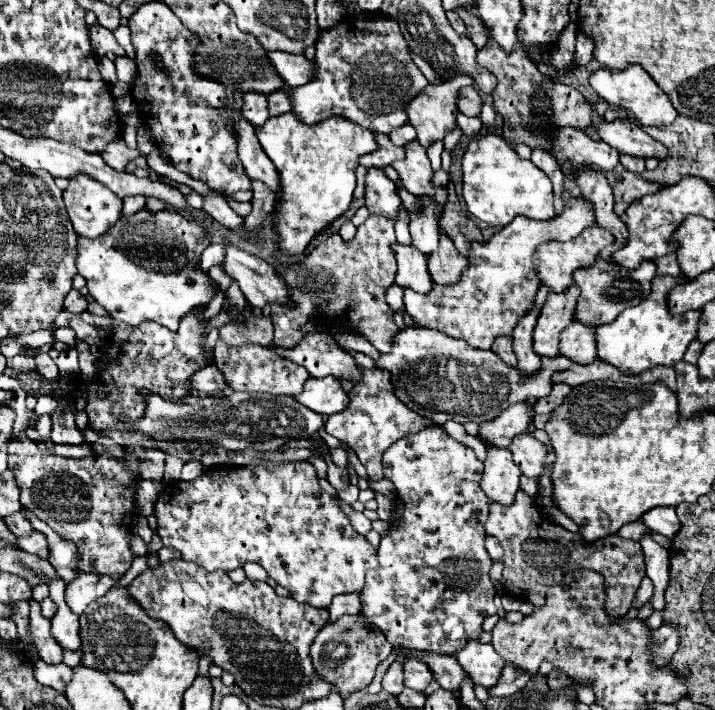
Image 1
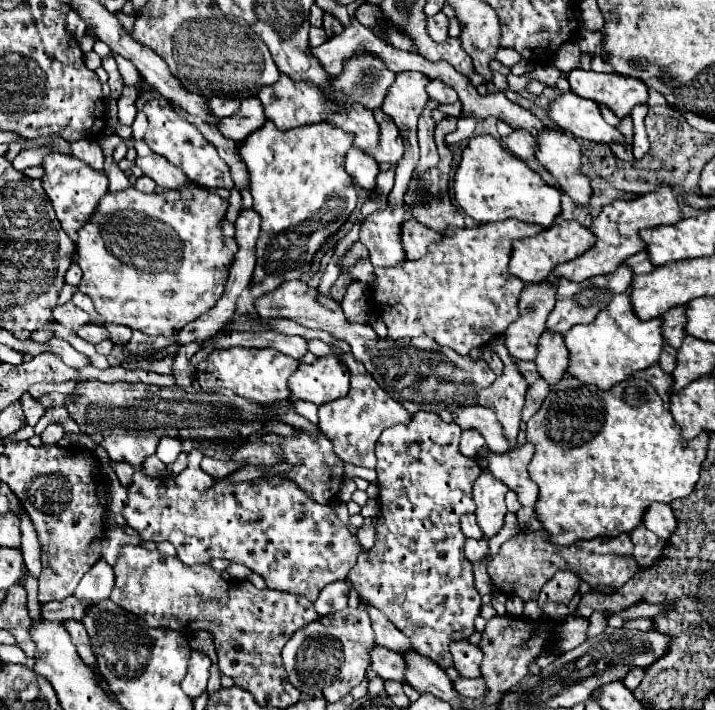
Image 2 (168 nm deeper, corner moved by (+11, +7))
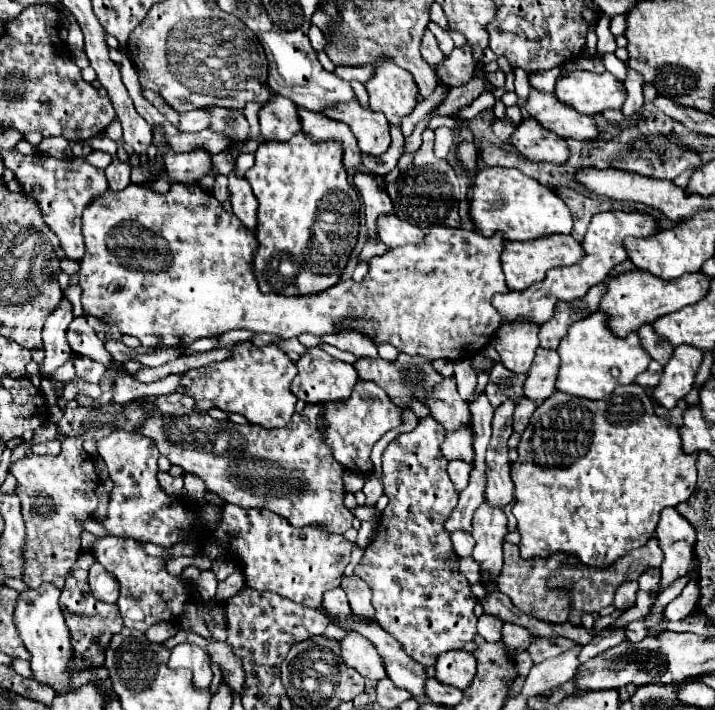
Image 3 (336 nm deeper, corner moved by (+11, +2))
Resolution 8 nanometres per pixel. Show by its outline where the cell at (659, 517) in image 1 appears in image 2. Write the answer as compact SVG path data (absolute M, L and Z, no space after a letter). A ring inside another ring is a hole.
M653 503L645 517L643 517L643 525L653 531L661 541L669 541L669 537L675 533L677 529L677 521L675 521L675 515L673 515L673 509L671 505L665 505L665 503Z

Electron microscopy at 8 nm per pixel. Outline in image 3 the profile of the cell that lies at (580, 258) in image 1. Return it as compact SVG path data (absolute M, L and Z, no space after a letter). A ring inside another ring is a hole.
M553 234L549 238L537 238L537 242L505 242L505 250L501 254L503 272L507 286L511 290L525 290L535 282L541 282L547 270L557 266L573 266L585 256L581 242L577 242L571 234Z

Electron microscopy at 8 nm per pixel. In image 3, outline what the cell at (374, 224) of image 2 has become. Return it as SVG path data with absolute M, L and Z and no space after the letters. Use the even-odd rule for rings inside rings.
M357 172L355 174L355 186L365 202L365 224L367 224L367 236L369 240L379 240L377 236L377 220L383 214L391 214L393 212L393 204L389 194L385 192L385 188L381 184L375 182L375 176L365 174L365 172Z

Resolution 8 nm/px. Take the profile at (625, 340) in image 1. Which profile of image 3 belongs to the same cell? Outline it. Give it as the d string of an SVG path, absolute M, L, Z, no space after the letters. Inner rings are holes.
M595 312L581 322L573 322L557 352L561 356L561 370L555 388L593 400L601 400L603 396L611 394L617 384L633 382L641 372L647 370L651 362L651 356L643 348L637 334L619 338L611 332L609 316L605 312Z

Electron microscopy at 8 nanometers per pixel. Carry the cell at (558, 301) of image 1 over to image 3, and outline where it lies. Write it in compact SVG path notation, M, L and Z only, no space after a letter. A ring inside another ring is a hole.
M529 320L505 322L491 338L491 346L499 352L503 366L515 374L527 374L539 346L537 334L539 326Z

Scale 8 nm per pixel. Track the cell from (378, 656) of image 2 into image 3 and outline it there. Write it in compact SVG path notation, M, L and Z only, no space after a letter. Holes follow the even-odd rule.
M351 632L349 636L341 640L341 652L343 652L345 662L349 662L349 666L353 666L361 676L373 682L387 678L385 662L381 654L365 636Z

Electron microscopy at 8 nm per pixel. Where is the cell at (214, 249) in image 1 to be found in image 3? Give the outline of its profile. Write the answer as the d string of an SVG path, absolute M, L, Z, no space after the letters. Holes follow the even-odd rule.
M254 153L241 154L241 156L237 158L237 162L235 162L235 174L237 174L237 176L243 176L249 168L252 168L254 161Z

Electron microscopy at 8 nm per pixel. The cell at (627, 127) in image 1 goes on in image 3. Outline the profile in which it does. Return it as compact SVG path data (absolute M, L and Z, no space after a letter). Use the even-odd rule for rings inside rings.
M531 90L527 100L527 112L547 130L553 130L561 138L573 138L591 142L599 138L599 128L591 116L577 114L575 108L561 102L555 94Z

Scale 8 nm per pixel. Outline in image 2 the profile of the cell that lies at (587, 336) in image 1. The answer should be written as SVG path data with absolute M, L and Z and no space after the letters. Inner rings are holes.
M545 331L537 343L537 359L535 359L539 375L549 383L557 383L569 365L569 353L563 345L563 337L559 333Z

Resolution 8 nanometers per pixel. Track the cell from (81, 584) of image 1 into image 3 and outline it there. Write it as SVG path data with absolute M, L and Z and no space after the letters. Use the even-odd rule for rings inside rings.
M95 562L89 568L89 586L91 586L91 594L97 600L117 602L119 598L119 582L99 562Z

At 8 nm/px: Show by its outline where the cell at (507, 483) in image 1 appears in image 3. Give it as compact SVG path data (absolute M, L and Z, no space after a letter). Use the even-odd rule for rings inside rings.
M483 502L475 510L471 536L477 544L473 550L473 558L481 564L483 582L493 582L501 572L501 544L507 532L507 516L501 506L491 506L489 502Z

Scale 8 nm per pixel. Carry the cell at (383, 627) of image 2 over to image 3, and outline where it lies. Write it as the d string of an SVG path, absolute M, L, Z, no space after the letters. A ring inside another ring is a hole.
M355 574L343 576L341 588L347 592L347 598L349 598L349 604L351 604L351 610L355 616L369 618L369 620L377 622L375 610L371 604L371 588L367 586L367 582L361 582L361 578L357 578Z

